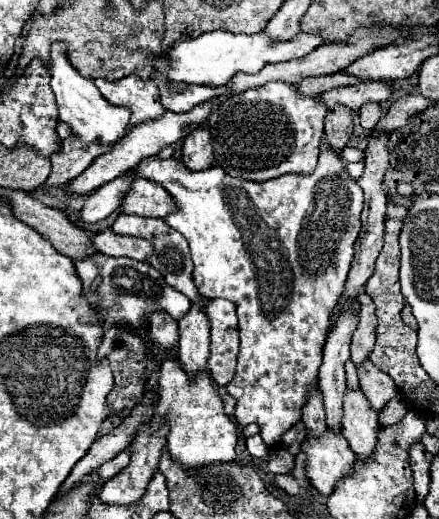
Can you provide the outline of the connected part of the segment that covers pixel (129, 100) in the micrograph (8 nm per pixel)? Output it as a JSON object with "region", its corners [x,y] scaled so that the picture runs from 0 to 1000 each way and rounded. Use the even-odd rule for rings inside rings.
{"region":[[[292,145],[273,156],[219,152],[214,160],[246,198],[296,206],[296,249],[328,233],[369,225],[374,206],[364,202],[364,179],[346,152],[328,156],[314,145]]]}

